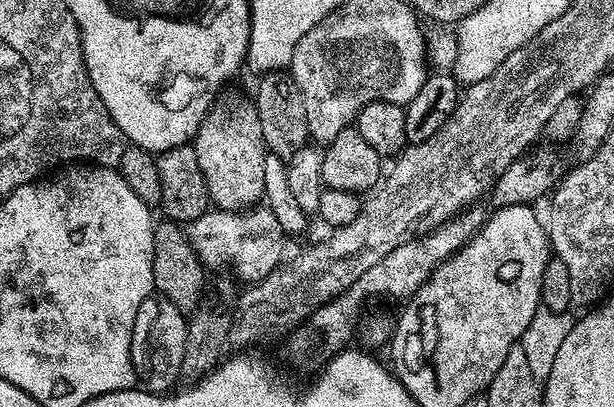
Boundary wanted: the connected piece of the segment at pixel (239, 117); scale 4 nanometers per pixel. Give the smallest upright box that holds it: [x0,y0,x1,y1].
[192,95,268,211]

